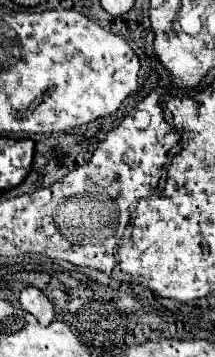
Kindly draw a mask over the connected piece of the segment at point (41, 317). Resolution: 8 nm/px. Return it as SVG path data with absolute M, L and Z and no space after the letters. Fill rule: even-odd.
M27 286L19 296L19 306L33 314L41 326L49 326L53 322L53 304L51 300L35 286Z

